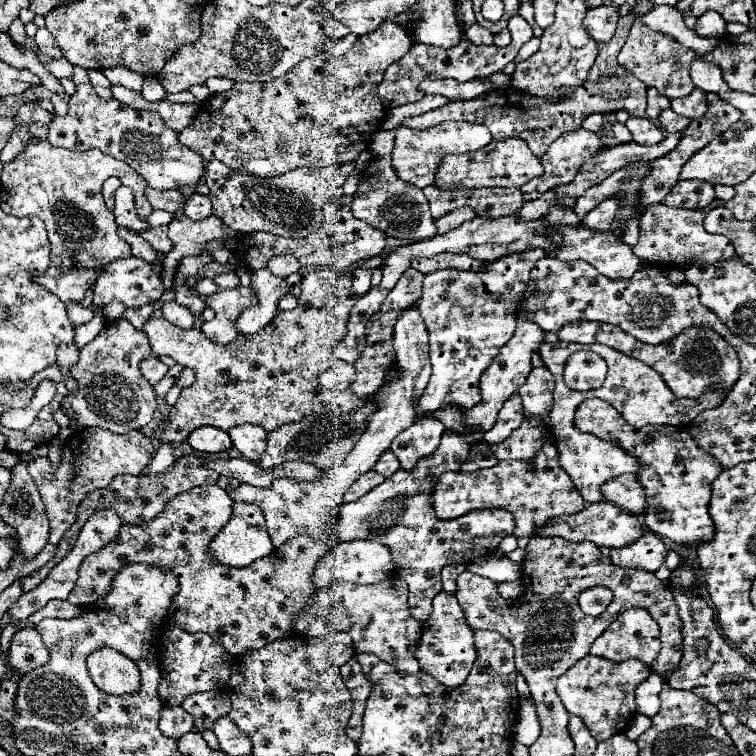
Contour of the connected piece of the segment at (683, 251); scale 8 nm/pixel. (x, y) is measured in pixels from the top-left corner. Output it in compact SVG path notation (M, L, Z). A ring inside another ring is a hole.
M664 204L648 206L640 218L640 240L632 248L638 258L648 264L662 264L662 266L692 266L692 264L714 264L720 260L734 258L734 246L728 238L708 234L702 226L704 216L712 206L704 210L684 210L684 208L670 208Z

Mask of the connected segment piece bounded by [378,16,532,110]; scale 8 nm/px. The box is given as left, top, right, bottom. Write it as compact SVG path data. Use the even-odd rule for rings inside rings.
M522 16L510 18L508 28L512 32L512 42L506 48L498 48L494 44L476 46L476 44L468 42L468 38L464 34L462 34L462 42L458 42L458 46L452 46L450 50L442 50L442 48L426 46L426 44L412 44L412 48L406 52L406 56L402 60L394 62L384 72L384 80L378 84L378 98L380 98L382 106L388 110L388 108L402 106L402 104L418 102L424 96L422 90L418 90L418 86L420 86L422 78L426 78L426 74L434 74L436 78L452 78L456 82L466 82L472 78L486 78L496 72L502 72L502 68L516 58L522 44L526 44L532 38L532 26Z

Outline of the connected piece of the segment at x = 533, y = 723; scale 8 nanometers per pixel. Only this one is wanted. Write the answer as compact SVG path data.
M528 700L518 710L516 724L514 724L514 740L524 746L530 746L536 742L538 734L540 734L540 724L538 724L536 708L534 708L534 702Z

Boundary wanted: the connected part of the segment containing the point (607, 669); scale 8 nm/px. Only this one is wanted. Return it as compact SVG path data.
M588 654L586 658L576 662L564 676L558 678L556 692L564 708L570 714L582 718L596 742L602 742L630 728L632 716L636 714L634 690L642 682L642 678L646 678L646 674L650 674L650 668L638 660L610 662Z

